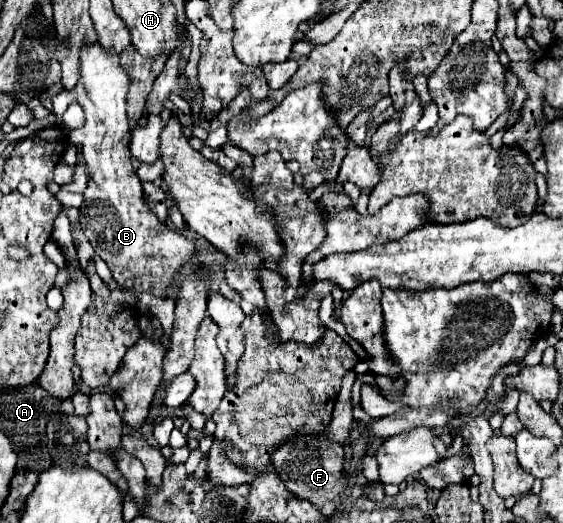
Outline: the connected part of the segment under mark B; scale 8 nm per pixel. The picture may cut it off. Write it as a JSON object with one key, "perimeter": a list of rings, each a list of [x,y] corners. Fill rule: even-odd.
{"perimeter":[[[85,39],[81,47],[81,77],[75,89],[51,97],[56,123],[68,106],[77,101],[85,111],[85,127],[71,131],[73,145],[83,147],[83,157],[89,169],[89,185],[79,208],[80,224],[85,237],[111,269],[115,281],[131,291],[149,291],[167,297],[171,277],[185,265],[195,251],[193,239],[171,231],[147,207],[145,193],[137,173],[131,167],[131,127],[127,123],[127,87],[131,85],[127,71],[119,63],[119,53],[105,49],[101,43]]]}

